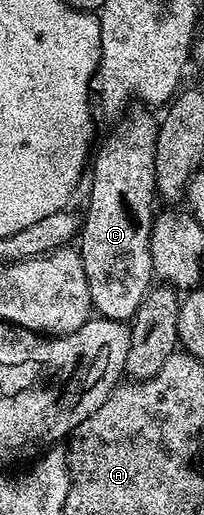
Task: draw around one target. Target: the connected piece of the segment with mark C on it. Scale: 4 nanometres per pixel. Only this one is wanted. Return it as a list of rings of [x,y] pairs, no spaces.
[[[140,104],[134,106],[115,123],[116,131],[105,140],[100,151],[97,154],[95,151],[90,166],[92,191],[88,194],[88,211],[83,211],[78,235],[93,311],[115,322],[134,318],[154,282],[150,236],[154,217],[152,201],[158,198],[154,172],[158,122],[155,117],[152,119],[148,111],[151,109]]]

